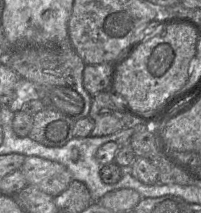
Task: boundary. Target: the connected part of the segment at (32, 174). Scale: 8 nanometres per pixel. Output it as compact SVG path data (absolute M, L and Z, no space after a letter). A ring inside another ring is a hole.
M26 157L20 168L27 185L56 197L73 181L72 174L63 165L40 157Z

